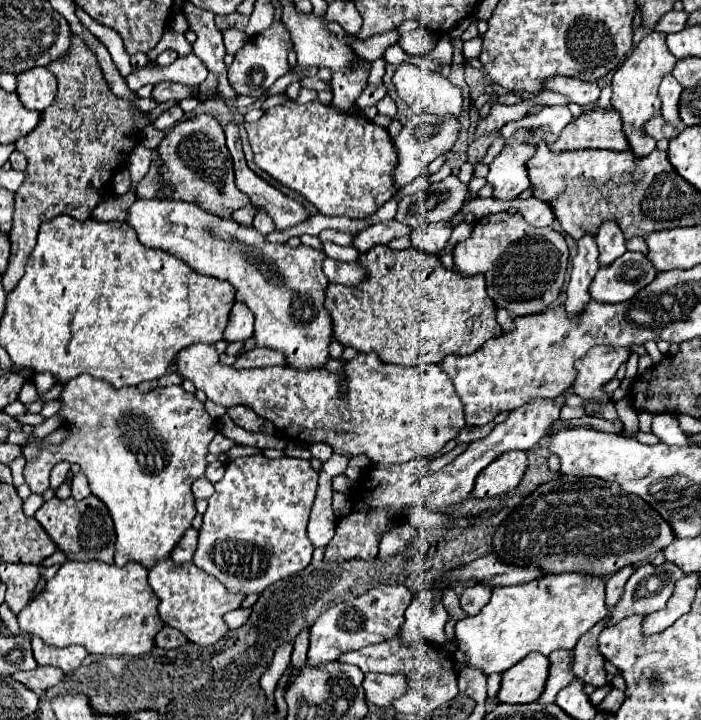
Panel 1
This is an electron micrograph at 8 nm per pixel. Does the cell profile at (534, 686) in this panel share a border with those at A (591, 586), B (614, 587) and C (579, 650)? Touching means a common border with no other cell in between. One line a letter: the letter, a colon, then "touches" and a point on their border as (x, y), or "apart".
A: touches (522, 659)
B: apart
C: apart

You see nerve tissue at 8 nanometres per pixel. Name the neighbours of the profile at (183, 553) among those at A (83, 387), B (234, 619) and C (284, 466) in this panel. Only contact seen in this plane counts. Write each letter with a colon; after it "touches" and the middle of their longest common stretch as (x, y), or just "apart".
A: touches (178, 540)
B: apart
C: touches (196, 545)

